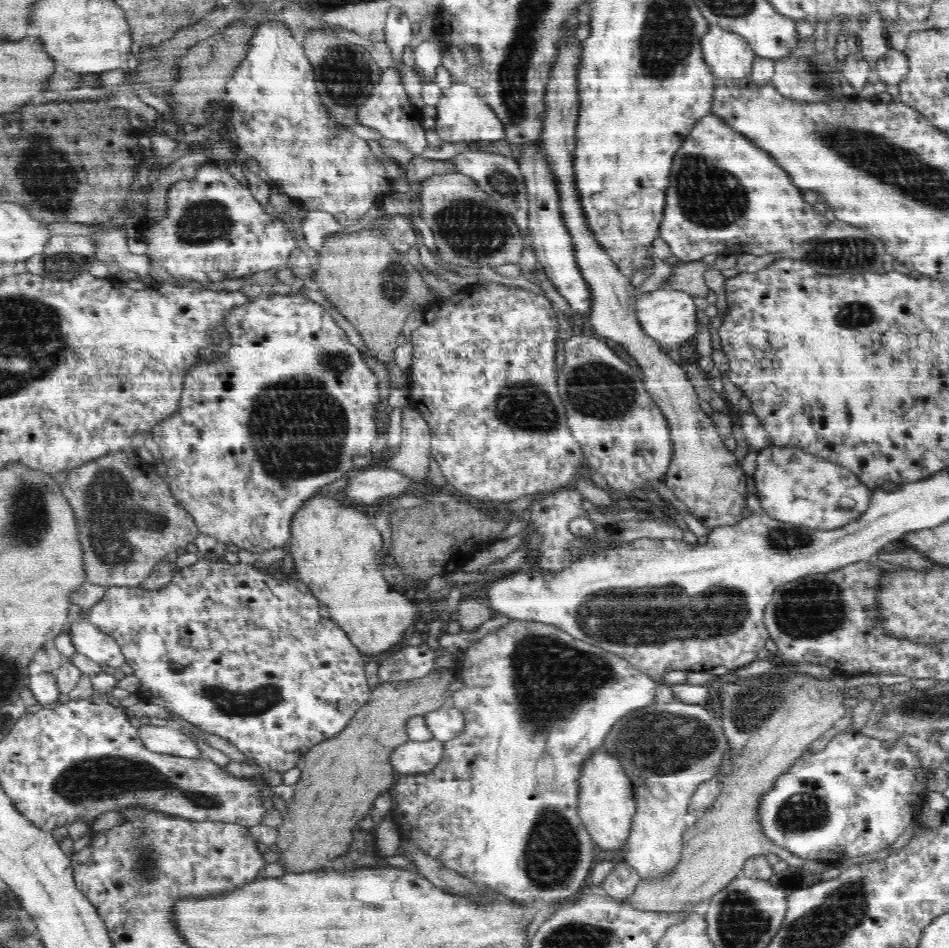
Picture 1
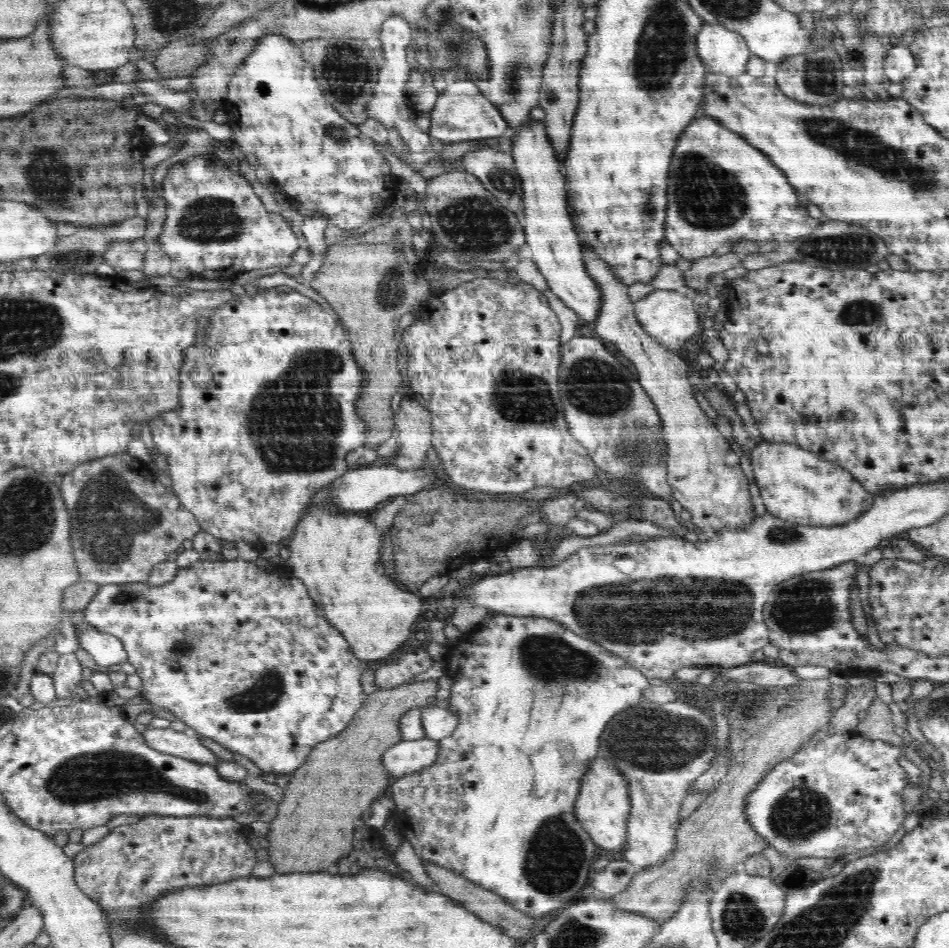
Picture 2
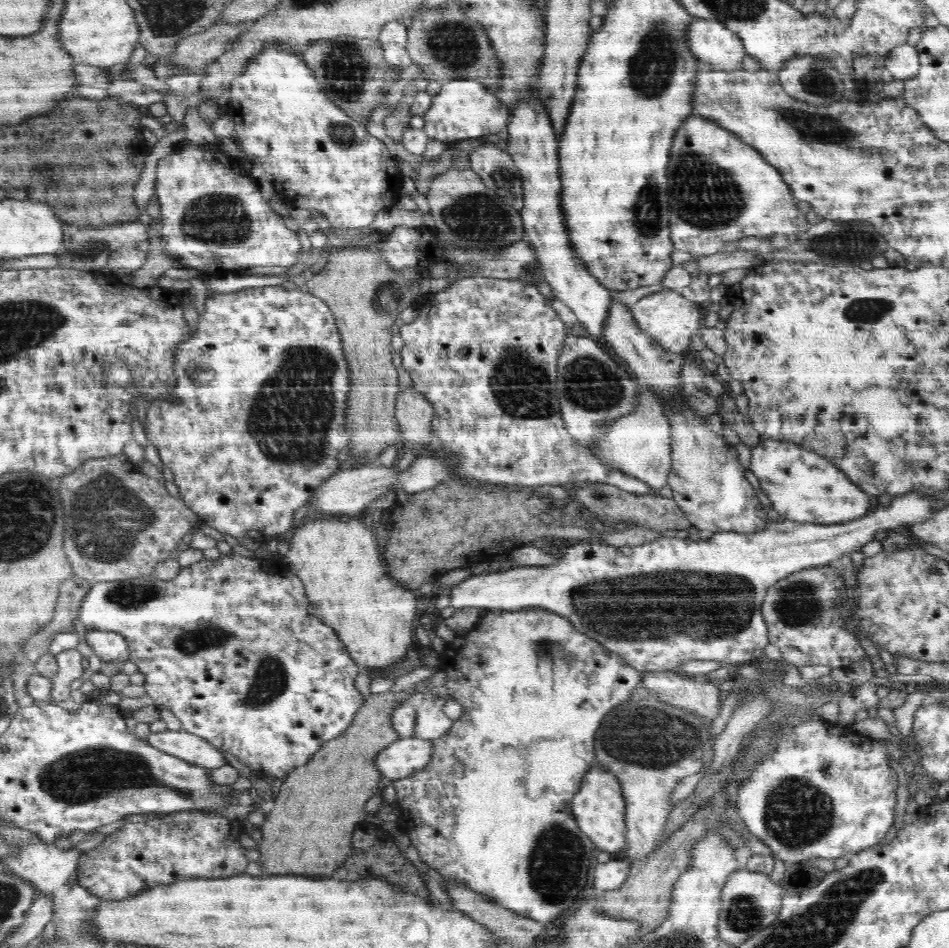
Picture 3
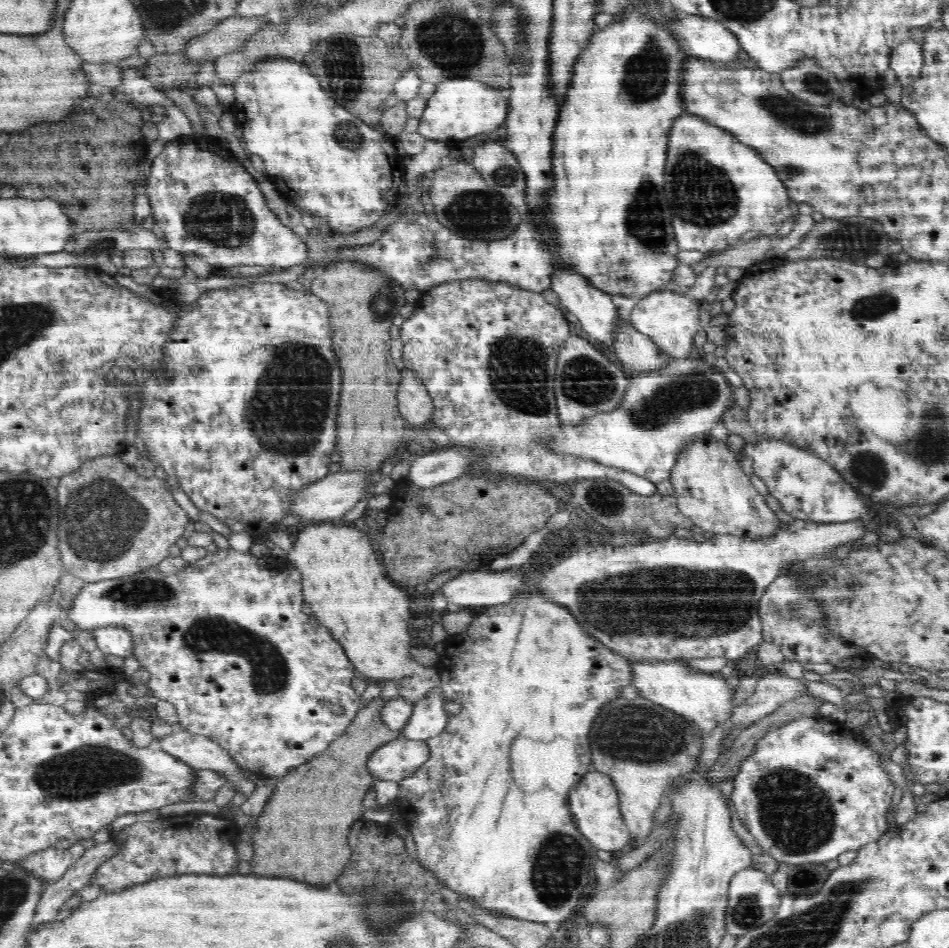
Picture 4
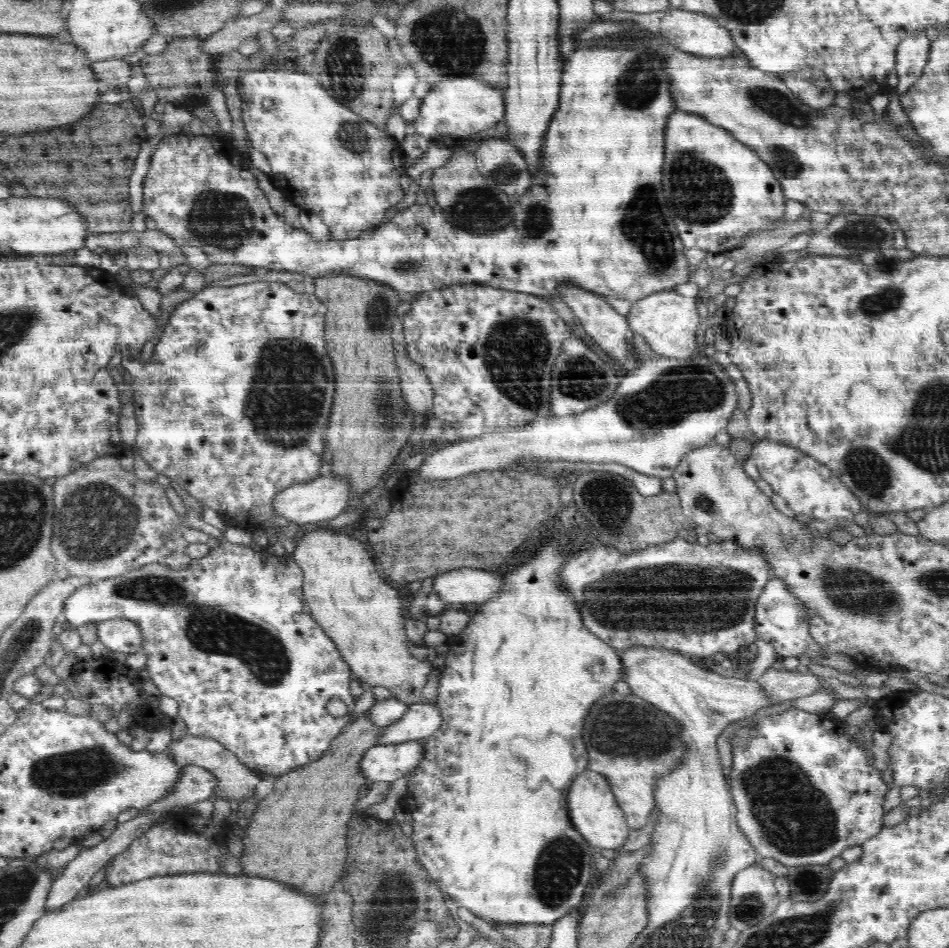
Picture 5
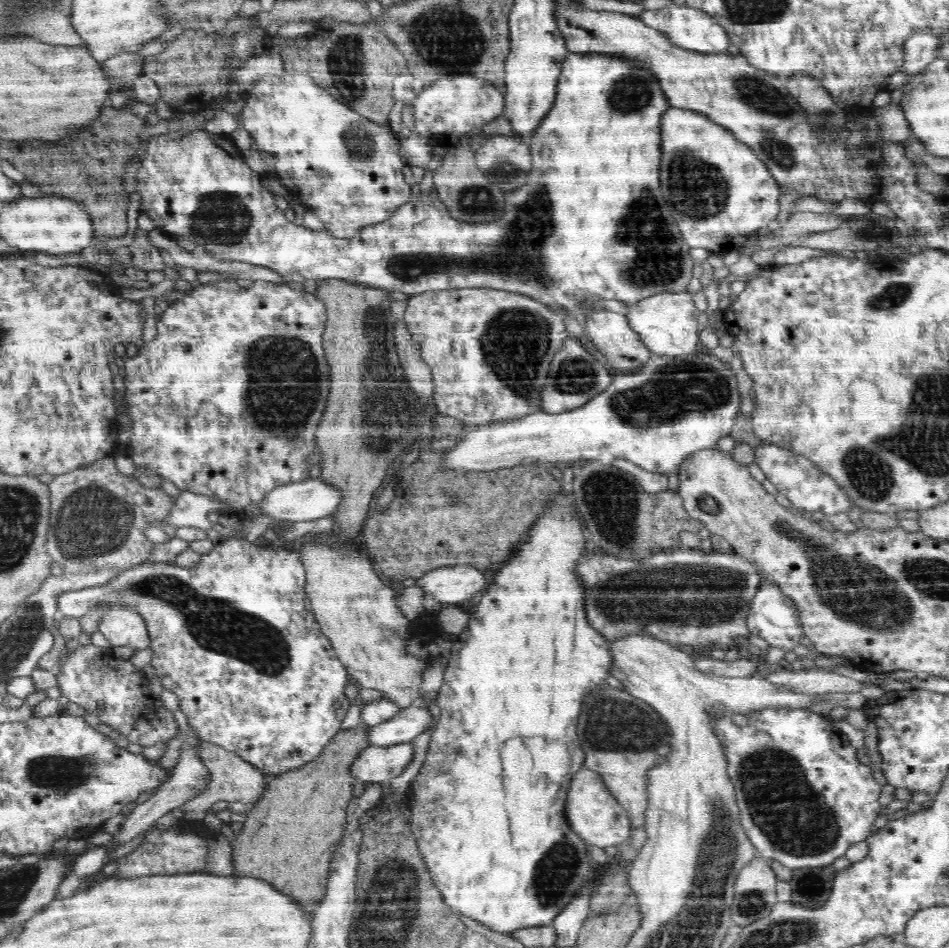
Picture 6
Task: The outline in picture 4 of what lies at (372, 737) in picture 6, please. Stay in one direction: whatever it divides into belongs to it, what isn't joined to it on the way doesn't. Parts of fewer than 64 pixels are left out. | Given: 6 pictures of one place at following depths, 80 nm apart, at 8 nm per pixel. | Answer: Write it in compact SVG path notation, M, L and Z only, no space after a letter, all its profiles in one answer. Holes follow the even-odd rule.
M439 688L432 689L420 699L412 710L412 716L402 732L398 732L396 739L426 741L440 732L444 732L448 724L448 713L442 709L444 697Z

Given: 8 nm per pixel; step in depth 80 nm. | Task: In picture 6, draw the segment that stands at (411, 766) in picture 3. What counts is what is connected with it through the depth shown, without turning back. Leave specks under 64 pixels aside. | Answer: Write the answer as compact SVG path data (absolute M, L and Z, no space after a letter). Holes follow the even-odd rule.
M412 742L379 747L368 745L350 766L352 777L372 784L386 784L400 776L414 758Z

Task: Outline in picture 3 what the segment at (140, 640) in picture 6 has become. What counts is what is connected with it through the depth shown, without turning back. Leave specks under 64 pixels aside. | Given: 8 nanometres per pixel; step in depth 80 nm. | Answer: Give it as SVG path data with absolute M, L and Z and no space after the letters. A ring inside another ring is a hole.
M89 629L82 640L92 647L100 661L112 663L112 661L130 660L129 646L119 632Z

